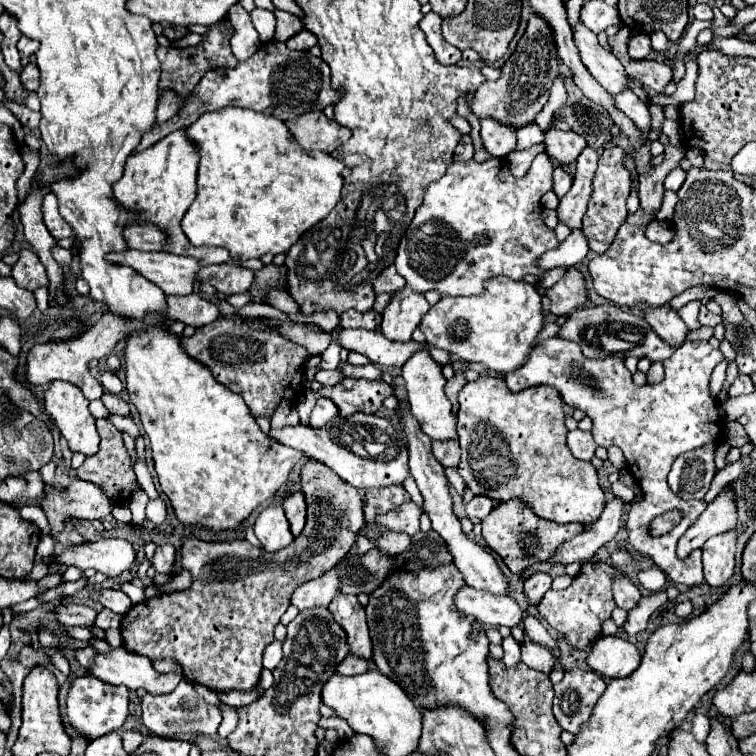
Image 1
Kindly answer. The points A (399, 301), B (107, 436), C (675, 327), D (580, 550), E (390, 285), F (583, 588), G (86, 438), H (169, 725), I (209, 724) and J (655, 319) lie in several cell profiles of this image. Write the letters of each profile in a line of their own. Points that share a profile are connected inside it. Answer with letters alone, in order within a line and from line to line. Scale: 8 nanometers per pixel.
A
B
C J
D
E
F
G
H I

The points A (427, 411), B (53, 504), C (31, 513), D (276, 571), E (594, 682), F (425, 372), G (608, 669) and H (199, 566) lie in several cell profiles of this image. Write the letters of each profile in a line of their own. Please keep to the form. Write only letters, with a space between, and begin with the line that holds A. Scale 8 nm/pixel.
A F
B
C
D H
E
G

